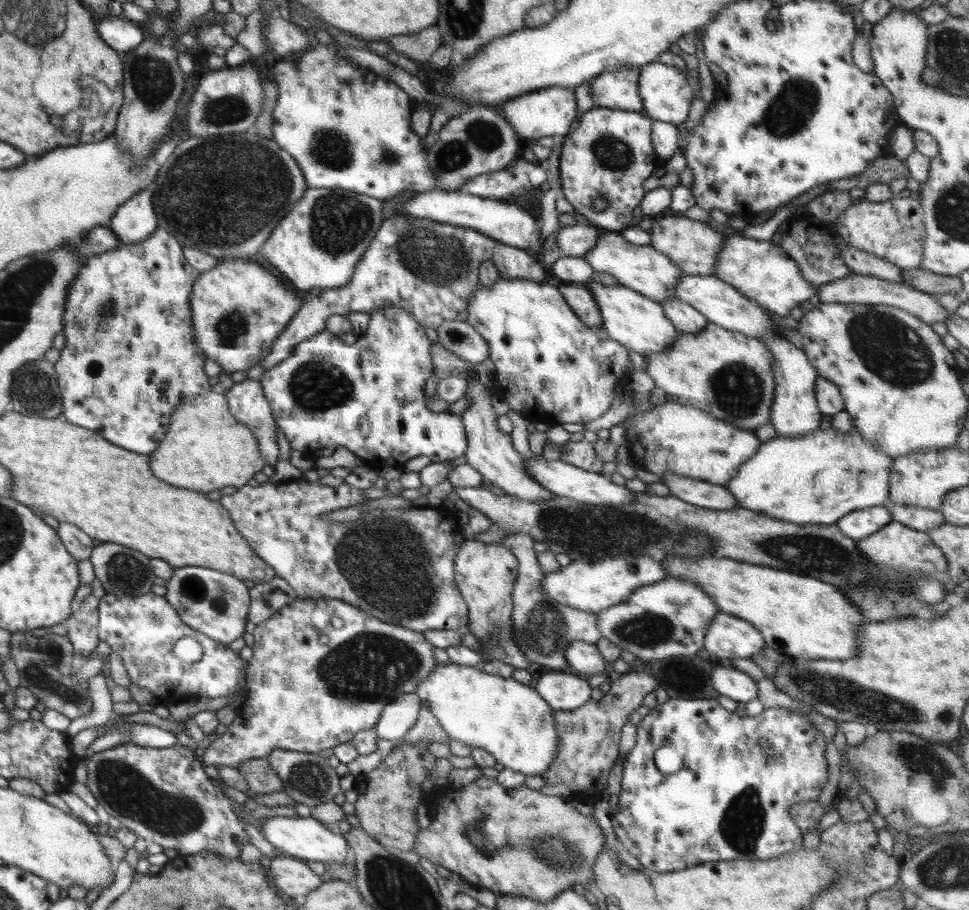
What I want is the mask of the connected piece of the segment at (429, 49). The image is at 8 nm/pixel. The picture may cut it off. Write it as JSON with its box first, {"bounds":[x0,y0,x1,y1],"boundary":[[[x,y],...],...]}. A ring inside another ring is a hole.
{"bounds":[384,24,444,64],"boundary":[[[434,24],[418,32],[392,36],[384,41],[394,49],[392,51],[406,54],[421,64],[428,61],[441,44],[444,44],[439,32],[440,29]]]}

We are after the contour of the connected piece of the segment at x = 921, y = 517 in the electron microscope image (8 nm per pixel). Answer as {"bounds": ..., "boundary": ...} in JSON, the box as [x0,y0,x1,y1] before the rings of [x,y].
{"bounds":[884,500,945,532],"boundary":[[[888,500],[884,506],[890,511],[894,521],[919,531],[927,532],[945,522],[944,515],[938,509],[899,505],[892,500]]]}

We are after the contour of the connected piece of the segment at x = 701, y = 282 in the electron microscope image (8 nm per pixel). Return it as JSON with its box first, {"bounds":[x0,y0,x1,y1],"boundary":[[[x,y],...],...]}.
{"bounds":[673,276,784,338],"boundary":[[[682,276],[678,280],[676,290],[673,290],[673,296],[682,302],[687,302],[710,322],[726,330],[738,331],[754,338],[773,337],[774,335],[784,337],[780,333],[780,327],[770,319],[769,310],[765,306],[760,306],[757,302],[746,298],[736,288],[714,276]]]}

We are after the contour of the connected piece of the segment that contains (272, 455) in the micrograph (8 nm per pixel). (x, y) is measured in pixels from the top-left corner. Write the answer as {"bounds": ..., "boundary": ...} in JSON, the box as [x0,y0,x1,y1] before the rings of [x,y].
{"bounds":[225,379,278,464],"boundary":[[[244,379],[225,391],[230,415],[238,422],[250,427],[257,438],[261,457],[267,464],[278,462],[278,443],[276,442],[277,424],[272,417],[272,410],[266,400],[260,381]]]}

